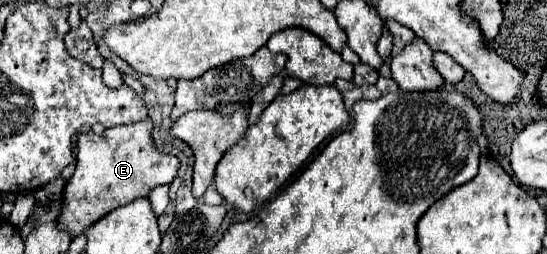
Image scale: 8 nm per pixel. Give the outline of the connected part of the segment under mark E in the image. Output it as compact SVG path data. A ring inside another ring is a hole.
M148 118L134 124L106 128L102 134L86 132L78 136L78 164L74 176L64 188L64 212L60 216L60 228L72 232L72 238L82 234L84 228L106 216L110 210L148 196L152 188L170 184L174 180L180 168L180 160L156 148L152 128L154 122Z

